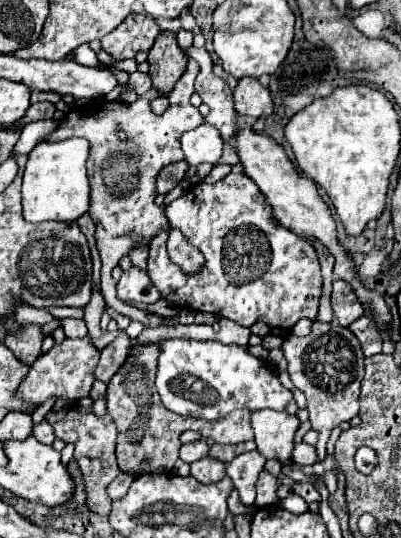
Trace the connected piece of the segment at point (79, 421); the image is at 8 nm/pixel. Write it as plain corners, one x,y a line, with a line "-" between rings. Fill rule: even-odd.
64,408
58,412
50,412
48,422
54,426
56,438
60,438
64,442
72,442
76,446
74,458
78,460
80,470
82,470
84,480
86,480
88,508
98,512
98,514
108,514
112,500
106,492
106,488
122,472
118,466
116,454
114,454
114,446
116,446
116,424
114,424
114,420
108,414
98,418
94,414
84,414
76,408

